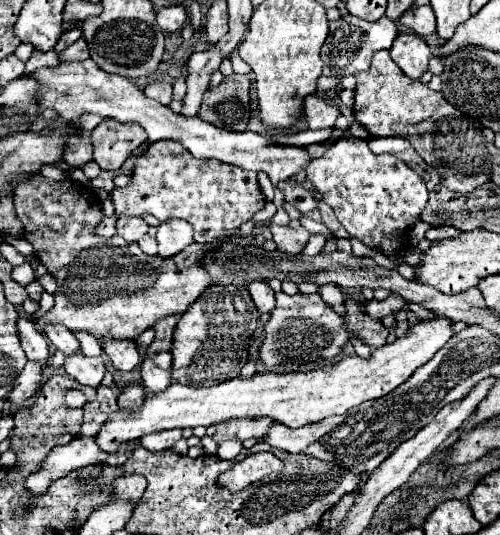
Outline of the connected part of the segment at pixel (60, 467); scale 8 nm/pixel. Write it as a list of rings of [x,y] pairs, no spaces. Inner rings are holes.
[[[74,438],[70,444],[52,448],[46,456],[46,462],[42,462],[42,468],[32,472],[24,486],[30,494],[46,494],[54,480],[60,480],[62,476],[68,476],[70,472],[90,464],[104,464],[106,458],[108,454],[100,452],[94,438]]]

